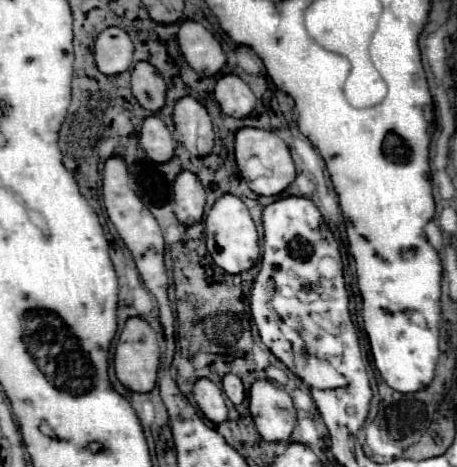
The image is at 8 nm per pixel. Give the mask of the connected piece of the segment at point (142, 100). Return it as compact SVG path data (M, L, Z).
M141 61L135 65L131 75L131 89L141 107L159 111L165 103L165 81L149 63Z

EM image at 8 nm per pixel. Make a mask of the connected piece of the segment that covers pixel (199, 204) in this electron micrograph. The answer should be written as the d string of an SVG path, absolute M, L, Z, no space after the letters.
M181 171L177 175L173 185L173 197L175 197L173 213L181 225L191 227L201 221L205 211L205 189L193 173Z

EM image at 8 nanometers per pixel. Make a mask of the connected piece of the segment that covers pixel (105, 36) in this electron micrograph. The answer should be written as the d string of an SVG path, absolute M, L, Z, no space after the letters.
M119 27L105 29L95 41L95 63L103 75L125 73L131 65L133 43L129 35Z

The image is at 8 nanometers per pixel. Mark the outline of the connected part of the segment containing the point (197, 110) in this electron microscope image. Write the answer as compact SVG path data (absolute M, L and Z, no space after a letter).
M183 97L173 109L173 123L183 147L193 157L205 157L213 149L213 125L205 107L193 99Z

